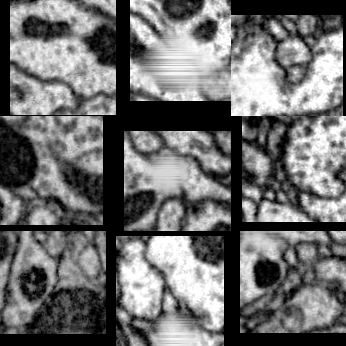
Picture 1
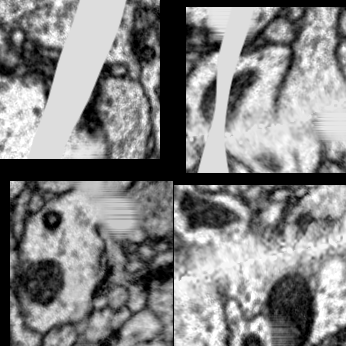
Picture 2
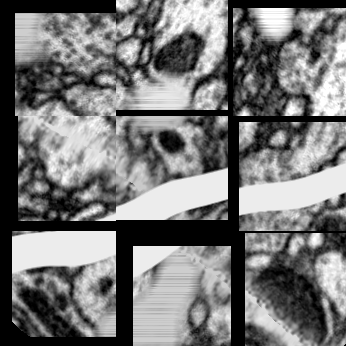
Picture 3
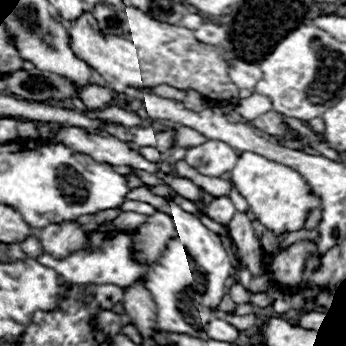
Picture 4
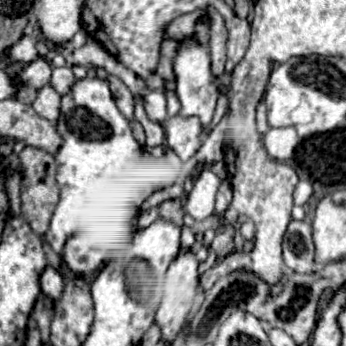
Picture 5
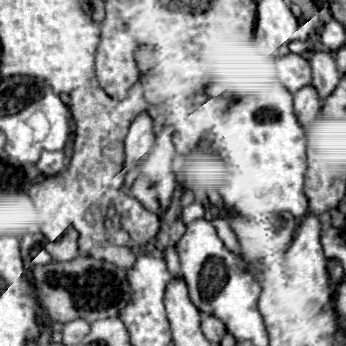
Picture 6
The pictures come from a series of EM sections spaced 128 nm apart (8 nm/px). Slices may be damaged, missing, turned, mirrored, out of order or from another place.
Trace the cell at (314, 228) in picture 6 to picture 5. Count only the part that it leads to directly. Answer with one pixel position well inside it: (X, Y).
(51, 282)

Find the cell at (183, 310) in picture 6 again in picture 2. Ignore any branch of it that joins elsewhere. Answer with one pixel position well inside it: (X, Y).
(56, 342)

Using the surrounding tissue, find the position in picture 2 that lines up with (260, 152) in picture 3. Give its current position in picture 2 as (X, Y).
(275, 197)

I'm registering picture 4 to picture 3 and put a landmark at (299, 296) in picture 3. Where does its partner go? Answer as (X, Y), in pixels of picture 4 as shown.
(244, 25)

